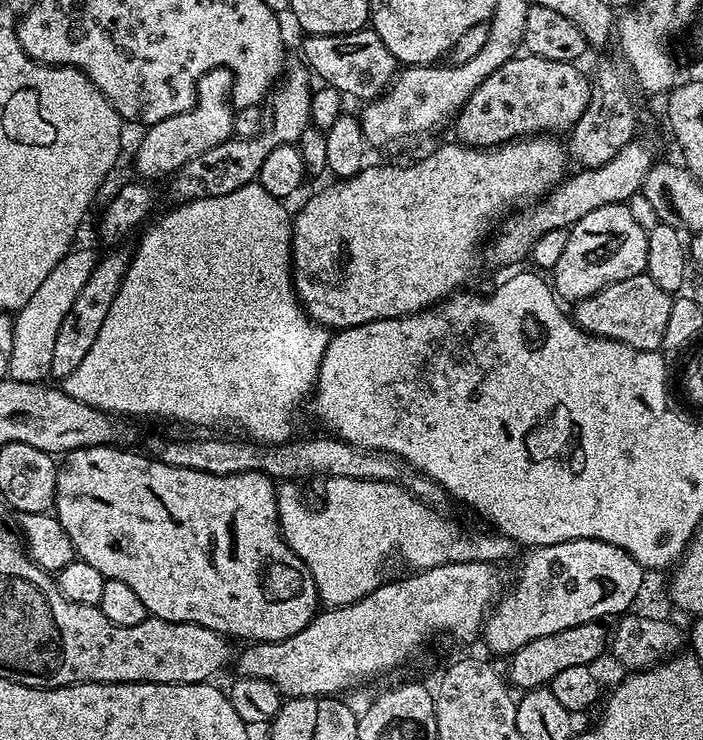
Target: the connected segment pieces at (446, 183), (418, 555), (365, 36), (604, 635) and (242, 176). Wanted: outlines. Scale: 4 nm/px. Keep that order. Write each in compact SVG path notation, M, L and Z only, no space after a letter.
M537 134L527 138L517 138L507 144L499 144L496 148L469 148L459 142L444 144L441 148L433 150L429 156L421 158L417 164L404 164L395 168L392 164L376 164L365 166L356 176L349 180L337 179L336 184L316 192L300 208L300 213L295 213L292 221L292 284L296 287L296 299L304 305L305 312L317 324L323 324L329 330L353 328L366 322L385 320L409 316L415 312L439 304L448 299L457 290L463 289L476 264L476 251L480 248L480 239L488 232L488 220L499 221L511 210L519 209L529 202L535 202L548 195L561 180L565 179L564 162L566 163L566 148L560 144L555 135Z
M334 476L325 484L328 485L324 488L324 508L318 509L317 512L300 501L300 492L295 488L295 483L281 483L276 493L280 532L290 550L310 570L321 605L340 608L343 604L352 604L363 596L370 595L382 582L383 576L380 575L383 574L388 560L394 559L395 556L402 563L409 564L409 569L423 570L443 564L465 564L471 560L501 562L500 560L508 560L512 555L517 555L516 541L491 531L468 537L458 534L450 521L443 520L436 513L439 511L435 507L417 500L407 487L399 483L390 480L351 480L345 476Z
M371 26L359 28L356 32L350 34L322 34L321 36L305 35L303 63L310 69L311 75L317 81L323 82L345 97L353 96L359 102L375 100L376 97L384 95L386 89L398 75L398 61L390 50L386 50L386 42L378 38L378 34Z
M601 621L586 622L582 626L570 626L570 630L558 630L558 634L546 634L546 638L534 638L517 652L511 653L507 679L513 689L531 690L551 685L554 674L569 666L592 666L600 655L605 655L610 644L610 632Z
M297 62L296 65L285 67L278 83L272 91L264 97L264 103L258 112L259 131L251 138L233 138L206 150L206 154L198 154L198 158L190 158L190 162L182 165L171 177L172 192L180 202L197 200L198 198L214 198L222 194L230 194L242 186L253 183L259 177L262 162L274 150L283 144L296 144L304 129L310 126L311 100L314 91L314 80L310 75L309 69L303 63Z

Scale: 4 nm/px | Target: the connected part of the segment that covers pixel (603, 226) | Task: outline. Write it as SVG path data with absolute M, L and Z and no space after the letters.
M627 203L598 206L598 210L590 210L590 214L586 214L586 218L582 218L568 229L566 250L562 250L562 258L558 258L558 266L551 269L550 272L550 283L561 301L579 302L590 298L598 290L602 290L614 282L645 275L648 233L645 226L640 225L639 218L628 207Z

